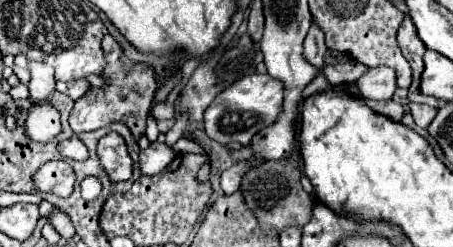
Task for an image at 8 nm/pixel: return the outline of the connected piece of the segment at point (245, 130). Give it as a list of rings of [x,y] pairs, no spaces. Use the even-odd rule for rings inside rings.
[[[258,73],[246,75],[216,95],[216,99],[210,103],[210,107],[204,113],[204,125],[206,125],[204,129],[210,139],[222,145],[230,145],[234,141],[246,145],[254,133],[276,121],[282,109],[282,97],[284,97],[284,87],[280,81],[272,79],[270,75],[258,75]]]

